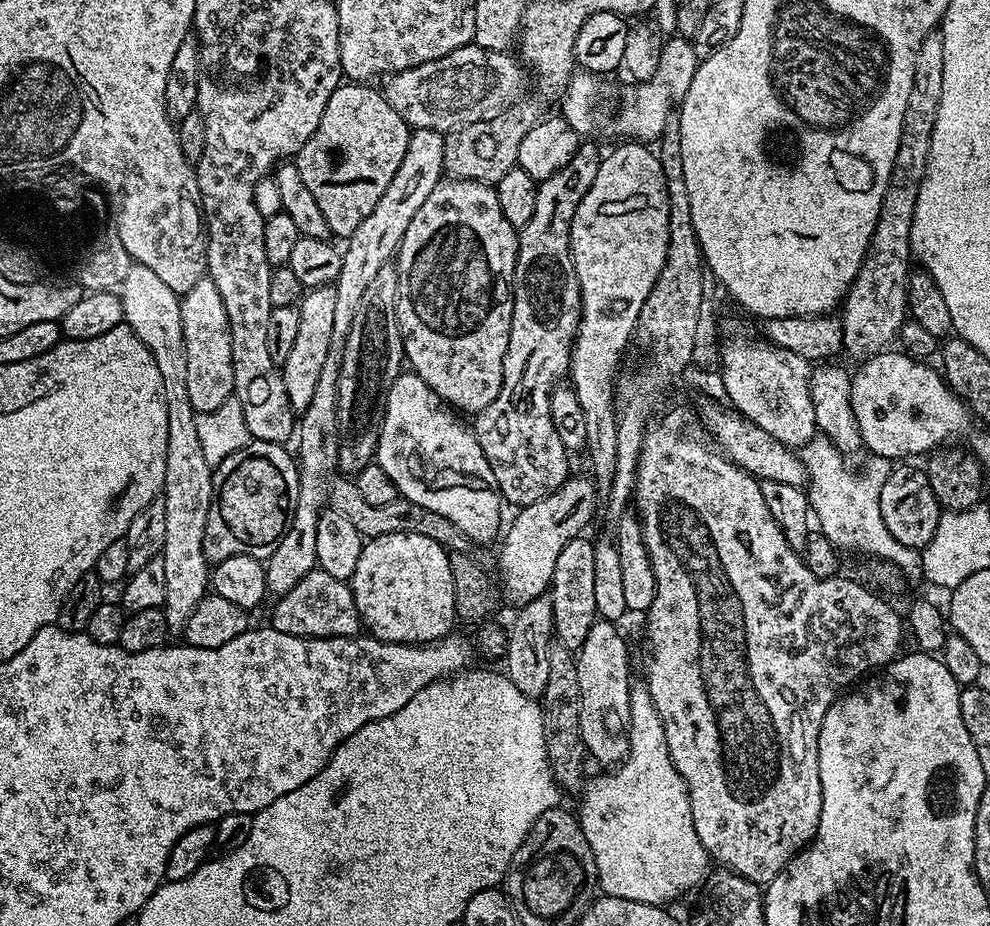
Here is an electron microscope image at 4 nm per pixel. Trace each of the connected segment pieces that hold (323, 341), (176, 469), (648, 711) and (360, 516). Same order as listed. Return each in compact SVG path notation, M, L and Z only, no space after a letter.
M331 285L309 289L299 301L297 338L286 362L280 366L286 387L288 404L293 411L301 412L310 404L322 374L323 363L330 350L330 333L334 330L334 300L336 289Z
M133 263L130 274L126 274L124 283L118 288L118 295L124 311L124 323L134 330L134 334L154 354L154 366L162 374L162 390L166 402L166 478L162 489L162 499L166 506L166 542L162 559L166 566L166 598L164 599L164 617L169 629L183 629L184 623L194 614L194 606L202 602L210 588L210 561L204 557L204 535L206 518L210 514L212 501L213 465L206 462L202 455L202 445L198 438L196 417L198 413L190 406L190 394L186 391L186 346L182 334L181 297L154 270Z
M633 687L629 694L629 750L622 763L609 776L596 776L587 781L586 787L583 789L582 797L584 801L580 804L580 812L578 811L578 819L582 826L582 834L586 834L586 842L590 842L590 850L594 854L594 862L596 863L596 878L598 888L603 895L613 896L614 898L626 898L630 902L646 902L647 904L667 905L667 900L674 900L683 892L688 892L691 888L699 889L707 880L710 871L710 857L708 852L702 846L702 842L698 838L698 830L694 830L694 818L690 814L690 798L688 797L688 787L686 782L678 774L678 770L672 765L672 759L668 753L666 746L666 734L662 730L662 718L658 718L658 710L654 706L654 702L650 698L647 687Z
M342 474L333 476L329 481L327 505L340 514L345 514L360 536L368 540L381 537L382 534L412 533L432 538L449 551L465 552L470 546L468 537L464 536L448 518L443 518L442 514L427 510L418 502L410 502L401 496L383 506L373 506L359 493L355 481Z

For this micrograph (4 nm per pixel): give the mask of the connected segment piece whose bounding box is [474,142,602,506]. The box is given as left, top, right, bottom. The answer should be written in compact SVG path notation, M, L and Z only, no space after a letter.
M581 142L574 158L570 158L558 174L550 174L550 178L537 183L534 218L530 218L530 222L526 222L526 226L518 232L520 249L516 259L516 283L512 290L510 342L506 346L502 390L490 406L474 416L476 441L486 454L486 462L490 462L490 470L494 470L500 495L515 506L533 504L538 502L538 498L546 498L562 487L570 476L569 449L562 446L562 438L558 438L558 430L554 430L554 422L550 418L550 393L563 381L560 380L563 376L565 379L569 375L576 331L580 329L580 283L570 250L570 226L574 222L578 202L582 202L582 198L586 198L586 190L594 186L601 159L602 152L594 145Z

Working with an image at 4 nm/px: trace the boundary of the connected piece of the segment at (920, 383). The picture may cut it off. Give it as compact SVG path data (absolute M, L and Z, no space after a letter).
M892 351L869 356L852 376L850 402L865 449L872 456L896 462L901 458L923 457L945 442L959 441L956 439L966 435L974 425L968 405L953 394L952 387L935 367L932 369L904 352Z

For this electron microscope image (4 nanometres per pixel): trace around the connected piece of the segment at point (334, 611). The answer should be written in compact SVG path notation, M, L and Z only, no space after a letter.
M319 566L284 596L275 601L270 626L282 634L295 636L359 636L362 632L358 606L351 587L338 578L330 578Z

